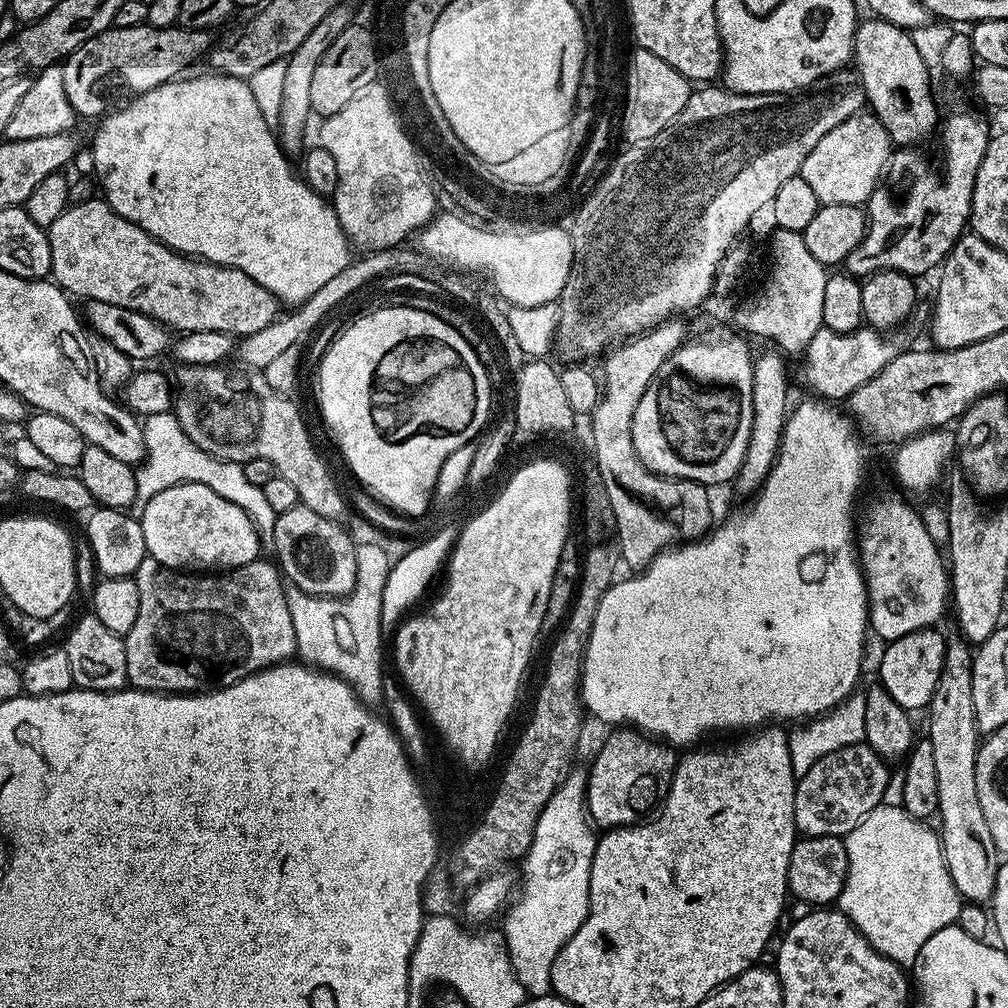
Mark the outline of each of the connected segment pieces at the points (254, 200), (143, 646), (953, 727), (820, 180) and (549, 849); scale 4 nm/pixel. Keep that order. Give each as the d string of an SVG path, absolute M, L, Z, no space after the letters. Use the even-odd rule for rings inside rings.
M223 74L207 75L189 75L187 78L168 80L162 86L154 86L154 90L133 95L132 101L125 108L120 108L117 112L109 111L99 121L100 129L92 142L92 164L96 167L96 176L100 179L101 190L104 191L101 192L103 199L108 201L114 211L122 214L122 218L142 226L142 230L146 230L167 248L172 248L183 256L209 260L212 264L242 270L242 274L250 274L250 278L254 278L258 286L266 286L266 290L270 290L270 294L274 294L281 305L305 304L316 291L326 286L326 282L330 282L330 278L342 274L342 270L346 270L346 266L352 263L354 252L350 247L349 238L342 230L338 214L332 209L331 203L325 197L319 196L305 182L303 175L298 174L297 169L296 172L292 169L293 161L281 148L277 133L266 122L266 118L262 118L262 110L254 99L248 81Z
M145 556L134 577L138 586L138 619L124 637L128 684L147 692L203 694L230 686L263 668L291 661L297 650L286 580L271 559L264 559L219 574L193 574L163 568L154 557Z
M956 634L947 637L942 674L938 674L938 686L934 686L934 698L929 702L926 709L926 715L928 715L926 738L934 750L934 767L938 773L938 806L940 807L938 831L940 845L944 848L944 861L950 870L950 878L965 901L988 902L991 901L992 891L996 885L998 853L994 842L990 838L990 826L986 826L986 818L982 814L982 805L978 803L978 786L976 785L978 729L976 727L976 715L974 714L973 659L974 652L967 640Z
M861 110L846 118L842 126L834 126L818 146L806 154L806 162L800 167L800 177L814 190L816 199L825 204L867 205L876 185L889 167L894 145L878 117L871 111Z
M573 770L546 802L534 826L530 850L522 858L524 873L518 876L518 891L503 917L510 966L529 997L552 992L554 958L574 938L588 913L590 866L598 836L586 807L587 789L587 775Z

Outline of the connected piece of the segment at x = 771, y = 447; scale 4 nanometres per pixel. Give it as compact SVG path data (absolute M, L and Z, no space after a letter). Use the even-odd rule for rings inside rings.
M768 346L761 356L757 355L752 361L754 418L750 426L750 440L746 446L746 454L742 458L742 466L734 481L734 487L740 492L755 493L763 485L764 479L768 477L776 461L776 455L780 452L780 439L784 437L784 423L788 421L790 411L788 374L783 358L785 359L775 347Z

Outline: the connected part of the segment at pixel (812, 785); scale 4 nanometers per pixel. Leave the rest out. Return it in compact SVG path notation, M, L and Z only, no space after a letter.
M867 742L848 745L819 758L804 777L797 779L794 822L801 837L848 836L874 809L881 807L888 788L889 765Z

